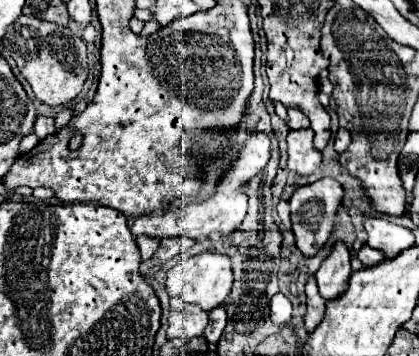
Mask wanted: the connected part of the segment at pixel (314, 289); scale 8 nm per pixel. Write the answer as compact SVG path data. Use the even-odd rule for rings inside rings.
M310 276L306 282L306 296L308 296L308 310L306 310L304 322L306 322L306 330L314 332L314 328L322 322L324 308L326 308L326 300L322 300L314 276Z

